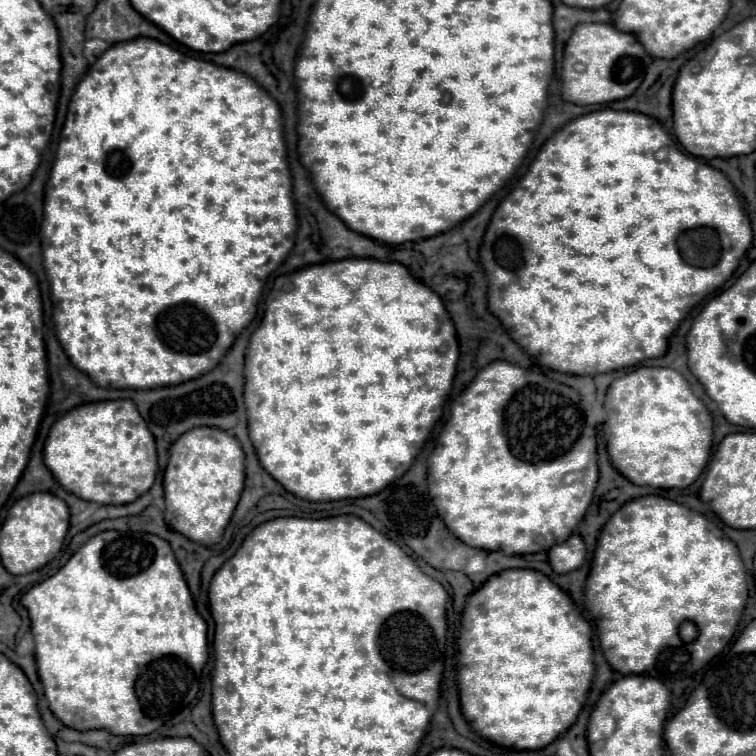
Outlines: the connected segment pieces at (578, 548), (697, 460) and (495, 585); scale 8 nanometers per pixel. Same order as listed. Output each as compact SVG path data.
M572 534L562 544L556 544L548 552L548 562L556 574L566 574L582 566L586 556L586 546L578 534Z
M636 368L610 384L604 406L608 410L608 420L604 424L608 456L612 466L630 482L652 488L688 488L706 468L712 450L712 416L676 370Z
M504 570L488 578L464 608L458 638L457 681L460 708L468 724L504 749L542 750L564 734L578 718L594 676L592 640L595 629L572 598L536 570Z

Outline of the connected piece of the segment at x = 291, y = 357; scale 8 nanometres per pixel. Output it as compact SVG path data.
M346 258L336 262L314 264L275 280L266 300L266 311L258 330L252 334L246 350L246 386L244 402L248 414L250 440L256 448L264 470L280 482L288 492L302 500L326 502L372 496L400 478L419 454L430 430L443 415L443 404L451 392L458 363L456 328L442 300L428 286L416 279L408 268L398 262L382 262L372 258Z

